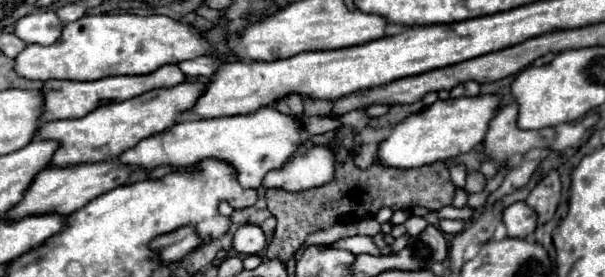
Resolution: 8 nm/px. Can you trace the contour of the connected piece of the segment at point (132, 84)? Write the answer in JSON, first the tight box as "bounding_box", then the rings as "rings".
{"bounding_box":[42,64,186,122],"rings":[[[166,64],[152,74],[144,76],[110,76],[92,82],[76,82],[76,80],[48,80],[42,88],[46,94],[46,114],[42,114],[42,122],[48,120],[62,120],[62,118],[82,118],[98,106],[108,102],[124,102],[134,96],[140,96],[154,88],[172,88],[186,80],[186,74],[176,64]]]}

